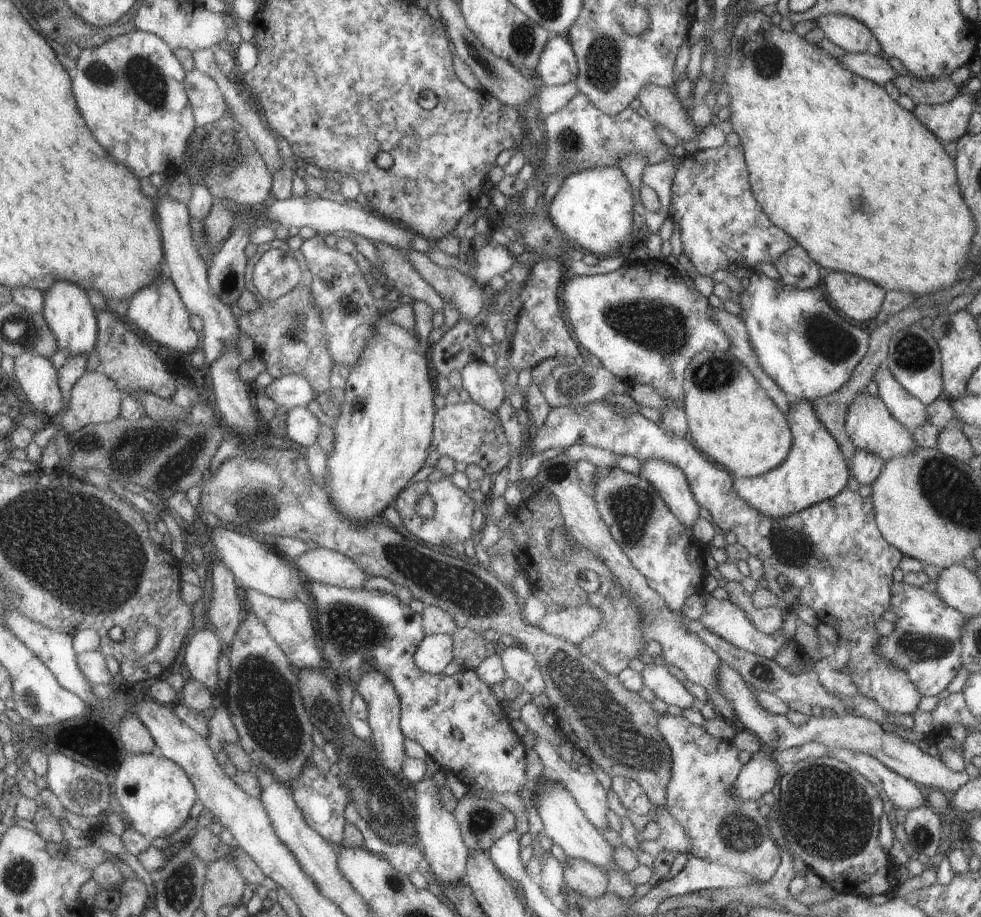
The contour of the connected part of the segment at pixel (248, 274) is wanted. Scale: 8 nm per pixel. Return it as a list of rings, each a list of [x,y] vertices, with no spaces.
[[[259,243],[256,246],[255,254],[253,254],[251,258],[246,259],[246,267],[244,270],[245,288],[255,295],[255,299],[261,305],[261,309],[248,313],[241,311],[242,316],[239,318],[239,322],[237,322],[238,329],[247,333],[251,337],[254,344],[254,352],[259,355],[261,360],[265,363],[265,371],[271,376],[271,378],[276,379],[290,374],[301,375],[310,384],[314,396],[317,396],[318,394],[321,394],[321,392],[325,392],[325,390],[329,390],[330,388],[329,372],[331,371],[332,360],[326,349],[326,333],[324,332],[323,323],[319,320],[317,309],[310,299],[311,273],[308,271],[306,260],[301,254],[301,251],[290,251],[289,254],[294,258],[294,261],[300,268],[300,279],[295,286],[292,286],[292,289],[289,290],[289,292],[282,294],[276,299],[264,299],[256,293],[256,288],[253,286],[252,270],[254,264],[259,260],[259,256],[267,250],[265,246],[269,246],[271,249],[271,244]]]

